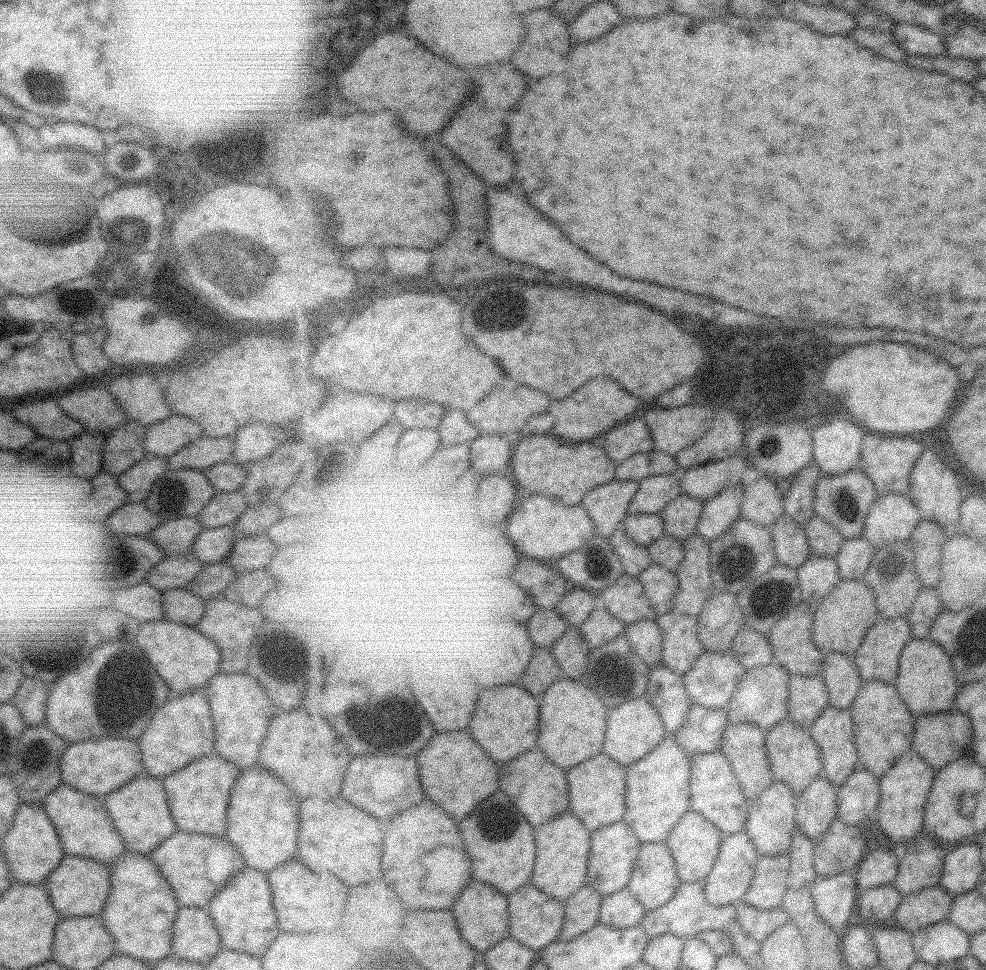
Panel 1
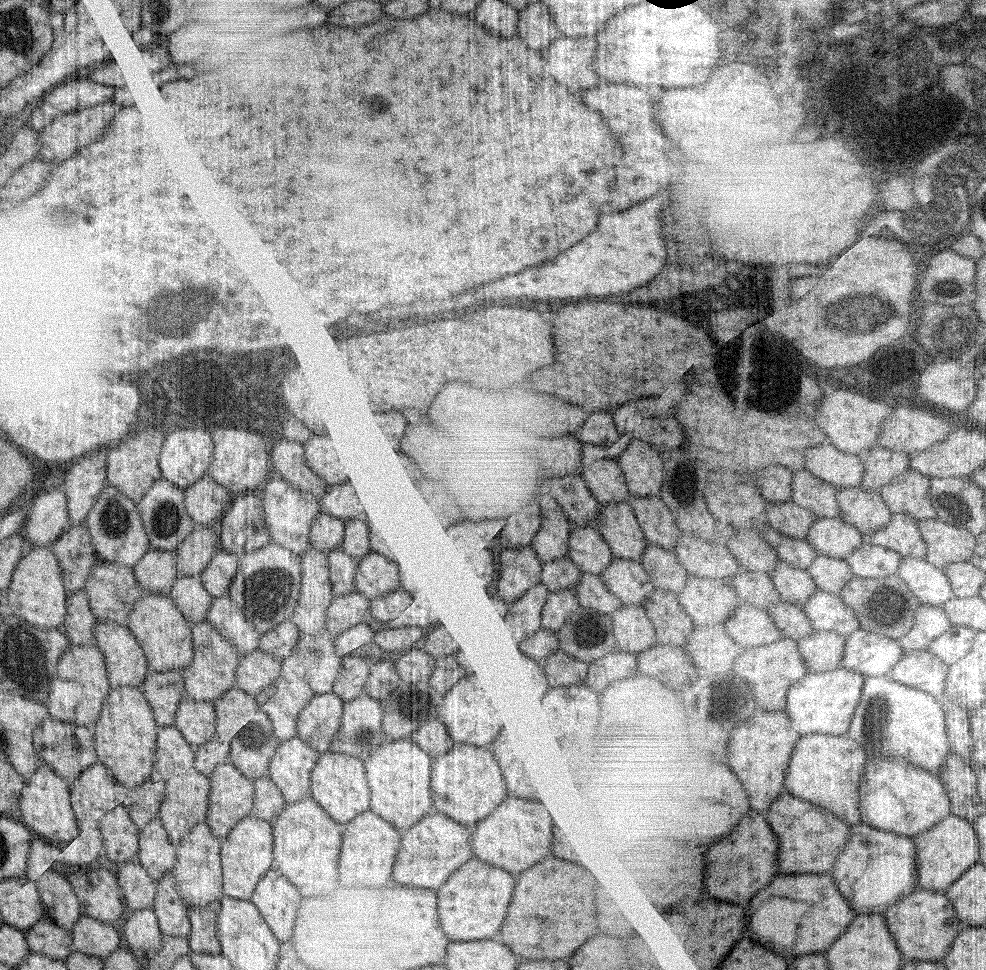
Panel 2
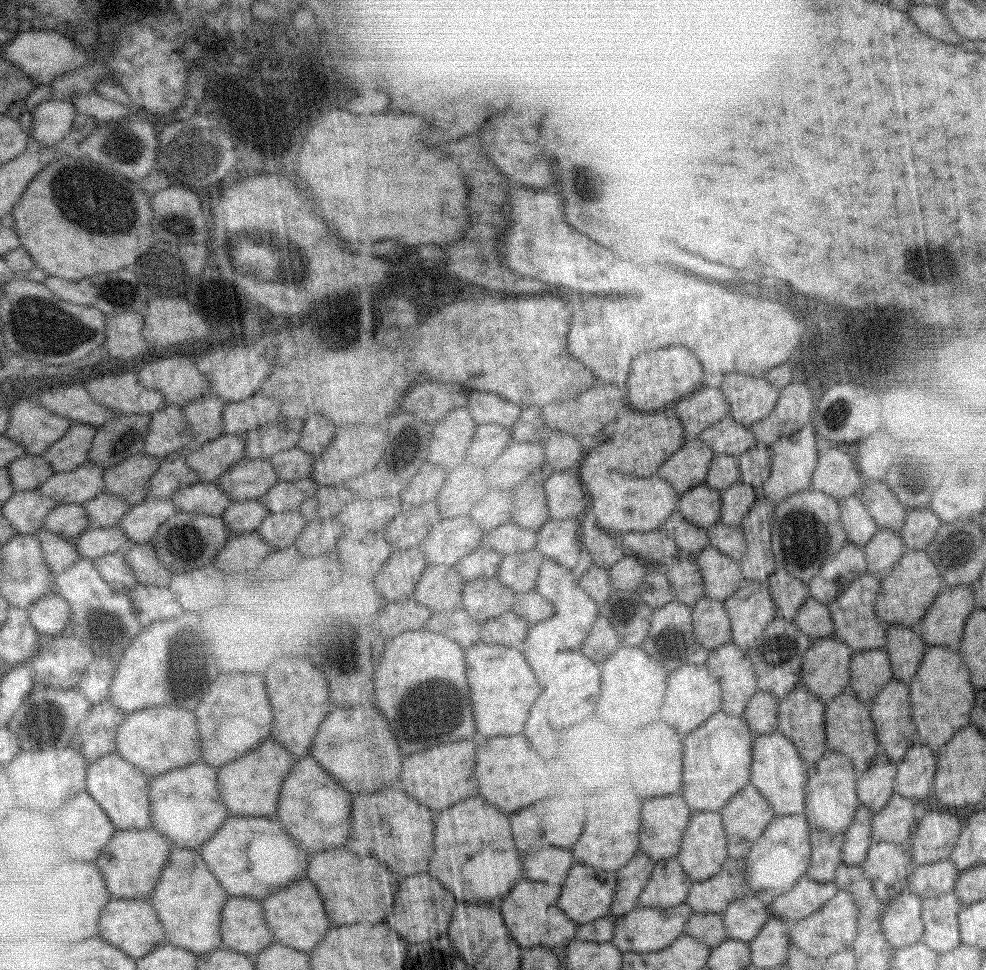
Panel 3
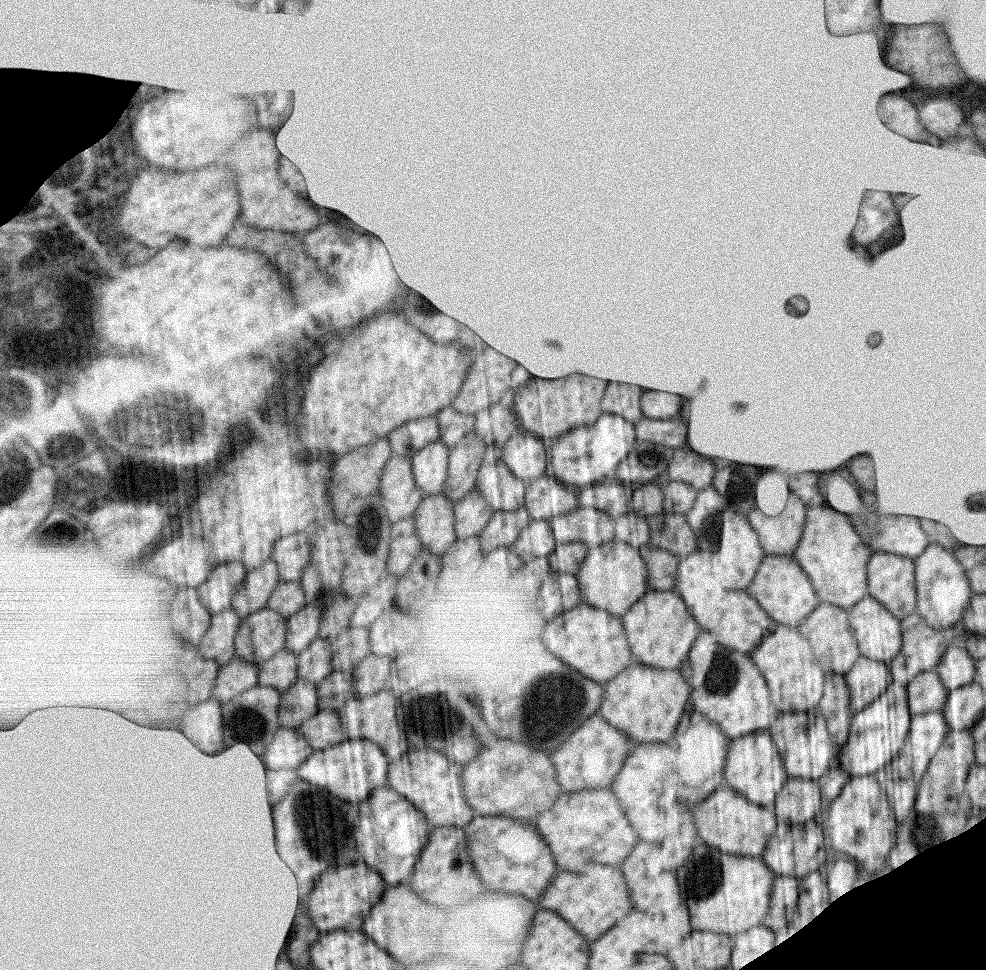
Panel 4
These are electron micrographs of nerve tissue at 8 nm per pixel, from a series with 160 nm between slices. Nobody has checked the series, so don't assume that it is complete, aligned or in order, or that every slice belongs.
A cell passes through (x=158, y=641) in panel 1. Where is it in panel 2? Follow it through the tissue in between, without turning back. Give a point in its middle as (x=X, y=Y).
(x=823, y=705)

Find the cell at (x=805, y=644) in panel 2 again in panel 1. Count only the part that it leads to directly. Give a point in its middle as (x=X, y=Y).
(x=180, y=606)

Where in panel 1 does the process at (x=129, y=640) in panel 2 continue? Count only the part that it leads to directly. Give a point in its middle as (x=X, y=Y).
(x=879, y=659)

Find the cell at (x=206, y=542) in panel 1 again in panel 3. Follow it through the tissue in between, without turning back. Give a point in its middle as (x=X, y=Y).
(x=279, y=530)

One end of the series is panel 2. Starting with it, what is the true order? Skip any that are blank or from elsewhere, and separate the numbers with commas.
2, 3, 4, 1

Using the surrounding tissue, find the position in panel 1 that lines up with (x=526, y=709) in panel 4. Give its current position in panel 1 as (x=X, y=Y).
(x=362, y=701)

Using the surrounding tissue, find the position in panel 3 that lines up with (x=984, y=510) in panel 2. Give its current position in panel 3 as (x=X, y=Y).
(x=103, y=436)

